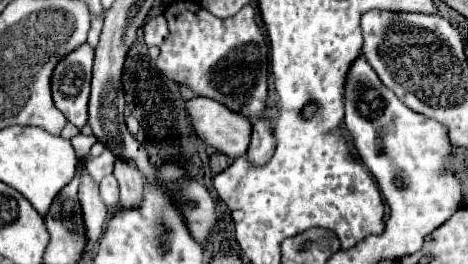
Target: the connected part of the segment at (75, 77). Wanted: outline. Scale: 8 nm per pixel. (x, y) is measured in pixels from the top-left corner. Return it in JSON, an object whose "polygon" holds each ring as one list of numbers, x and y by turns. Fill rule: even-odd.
{"polygon":[[87,42,57,62,51,78,51,94,57,110,77,128,87,124,87,100,93,68,93,46]]}

